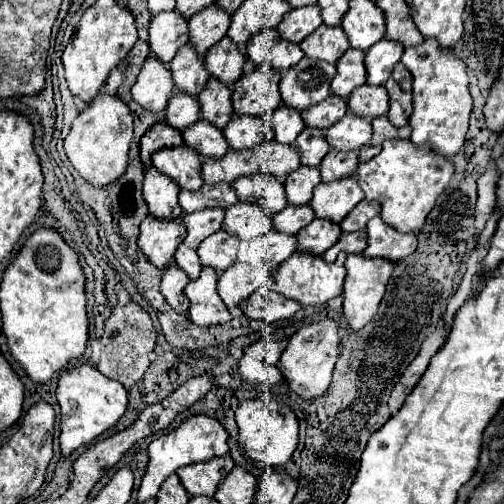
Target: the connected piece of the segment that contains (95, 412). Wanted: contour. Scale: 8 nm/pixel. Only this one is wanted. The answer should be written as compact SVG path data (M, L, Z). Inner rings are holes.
M92 363L78 365L76 369L64 371L58 381L56 397L60 403L60 451L62 457L70 457L74 449L88 445L102 433L106 433L124 415L128 405L126 389L112 379L106 379Z

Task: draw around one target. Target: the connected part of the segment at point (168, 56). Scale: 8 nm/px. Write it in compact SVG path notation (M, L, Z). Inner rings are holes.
M176 11L156 15L150 21L150 53L168 65L178 49L188 43L188 23Z

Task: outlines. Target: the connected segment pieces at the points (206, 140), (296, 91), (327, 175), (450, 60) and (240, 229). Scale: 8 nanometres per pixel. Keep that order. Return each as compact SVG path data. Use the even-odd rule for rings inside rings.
M204 119L194 123L190 131L184 131L182 137L184 137L184 143L192 147L196 153L200 153L202 157L222 159L222 155L228 153L228 143L222 131L218 131L216 127L210 127L210 123L204 123Z
M304 57L298 67L292 67L280 79L278 86L282 105L304 111L322 103L330 95L330 81L334 73L334 65Z
M330 151L324 159L322 159L322 167L320 167L320 173L322 173L322 181L324 183L332 183L332 181L338 181L338 179L344 179L344 177L350 177L354 175L358 169L358 153L338 153L338 151Z
M426 39L418 47L410 47L402 55L402 63L412 73L414 111L408 119L412 127L412 143L430 145L430 149L446 159L452 159L466 141L468 119L472 113L472 97L468 91L466 65L450 51L440 51L434 39Z
M238 201L234 207L226 209L222 229L238 237L240 241L246 241L260 237L266 231L272 231L274 225L272 225L272 217L266 211L262 211L262 207L254 203Z

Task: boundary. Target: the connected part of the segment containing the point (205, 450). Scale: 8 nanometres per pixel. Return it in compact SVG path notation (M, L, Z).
M194 415L188 421L184 421L178 429L174 429L172 433L154 439L148 445L150 461L148 461L146 473L142 477L142 485L138 489L138 503L146 503L148 499L156 497L156 493L158 493L160 485L164 483L164 479L168 479L172 473L176 473L176 469L228 455L226 441L228 441L228 433L224 431L224 427L216 419L204 417L204 415Z

